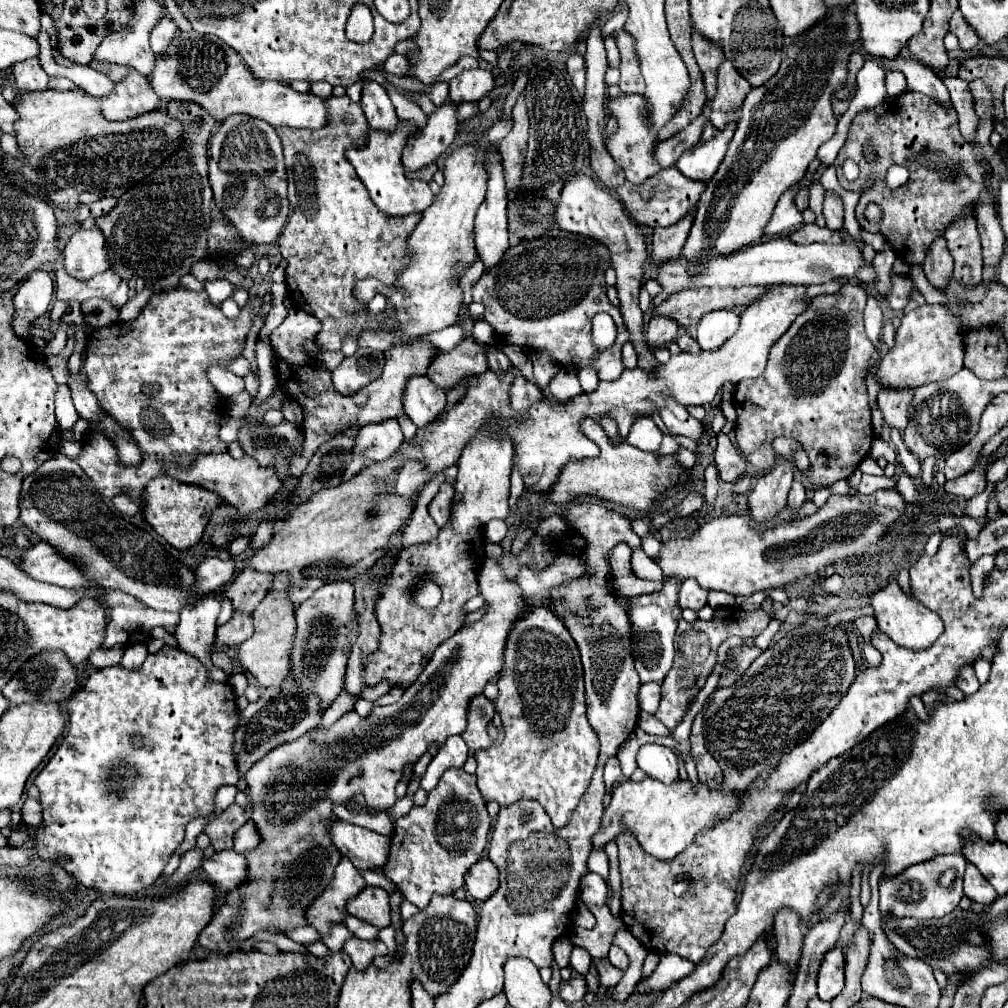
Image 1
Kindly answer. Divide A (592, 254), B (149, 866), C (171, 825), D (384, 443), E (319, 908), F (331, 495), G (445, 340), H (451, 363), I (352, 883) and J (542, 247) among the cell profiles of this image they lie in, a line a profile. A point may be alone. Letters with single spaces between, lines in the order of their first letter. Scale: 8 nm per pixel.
A J
B C
D
E I
F
G
H

